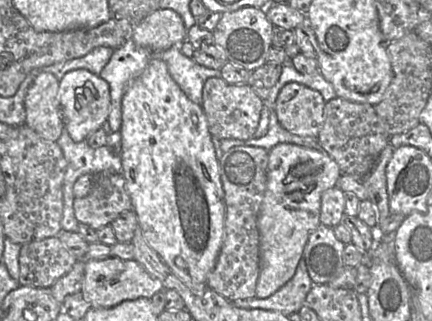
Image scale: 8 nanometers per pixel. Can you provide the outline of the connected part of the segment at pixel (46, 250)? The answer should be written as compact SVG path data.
M57 236L31 241L20 249L18 282L22 286L50 288L77 260Z

